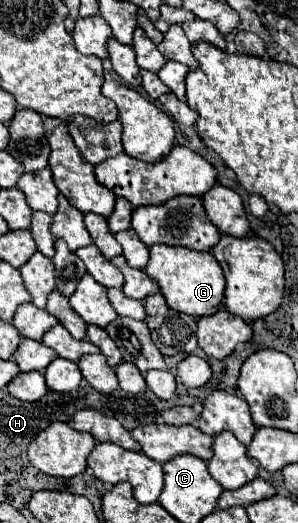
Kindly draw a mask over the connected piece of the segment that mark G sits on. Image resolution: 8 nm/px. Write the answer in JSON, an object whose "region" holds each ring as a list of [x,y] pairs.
{"region":[[[154,245],[150,249],[150,261],[144,271],[154,283],[158,283],[168,307],[174,311],[198,319],[204,315],[214,315],[224,305],[224,275],[212,253],[200,253],[186,247]]]}

